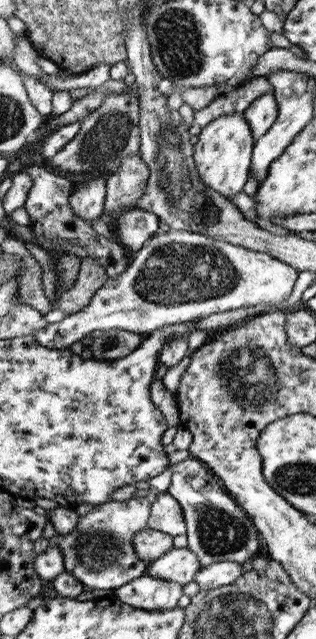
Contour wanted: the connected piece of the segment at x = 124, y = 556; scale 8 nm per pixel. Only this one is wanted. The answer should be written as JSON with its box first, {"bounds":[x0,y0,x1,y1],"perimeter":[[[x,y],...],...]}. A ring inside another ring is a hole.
{"bounds":[54,496,154,591],"perimeter":[[[133,496],[128,501],[109,501],[103,505],[98,505],[86,516],[81,516],[81,524],[70,534],[61,535],[56,533],[54,542],[62,548],[65,555],[66,570],[75,575],[90,590],[109,590],[114,591],[122,586],[144,577],[151,569],[151,563],[140,557],[137,552],[135,537],[142,530],[149,528],[152,518],[152,508],[154,502],[146,497]]]}

